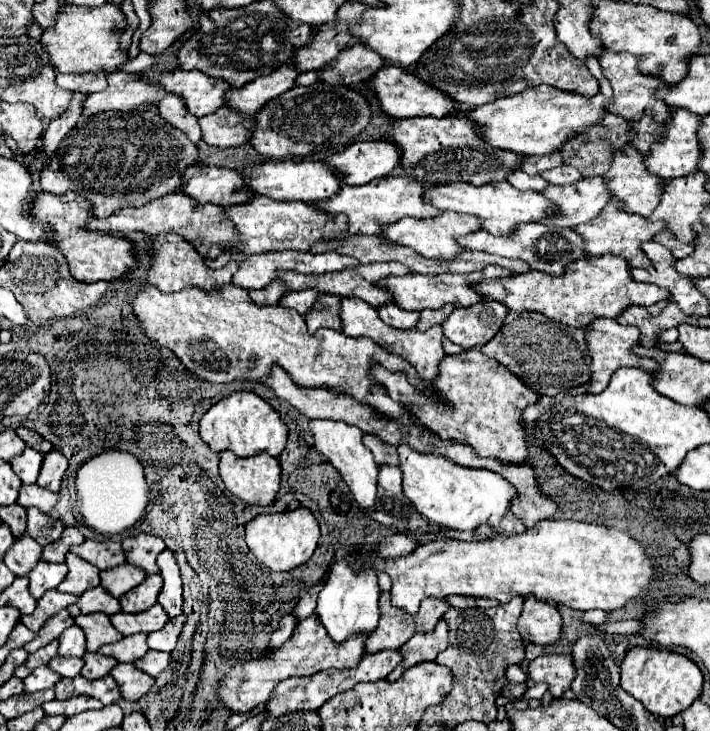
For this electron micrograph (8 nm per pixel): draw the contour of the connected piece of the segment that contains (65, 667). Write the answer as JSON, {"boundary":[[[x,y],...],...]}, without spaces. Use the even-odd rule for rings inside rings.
{"boundary":[[[56,655],[48,665],[50,665],[52,671],[56,671],[62,677],[78,677],[82,667],[84,667],[84,661],[78,659],[78,657],[60,657],[60,655]]]}

